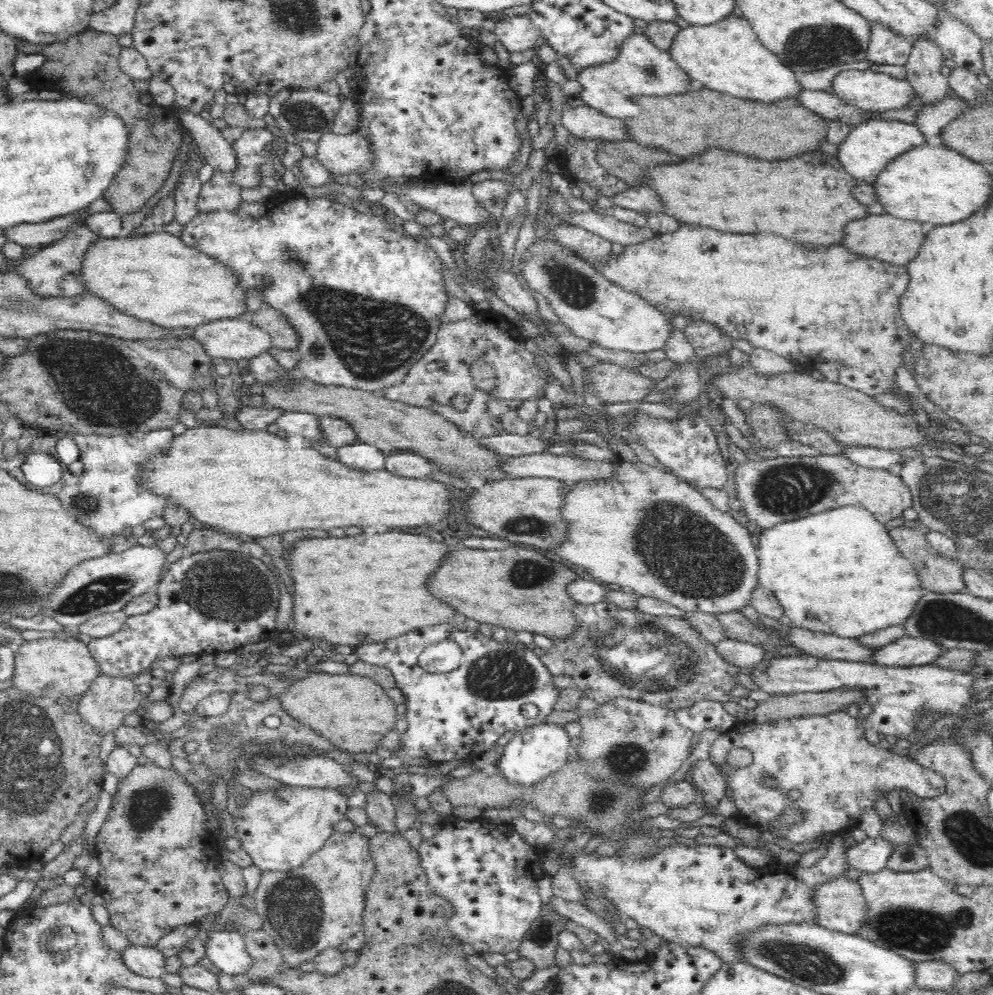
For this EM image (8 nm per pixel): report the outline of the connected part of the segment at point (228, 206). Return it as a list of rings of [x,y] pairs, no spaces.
[[[214,171],[210,182],[203,183],[197,202],[197,212],[202,214],[202,212],[225,210],[236,214],[244,202],[242,200],[242,187],[227,175]]]

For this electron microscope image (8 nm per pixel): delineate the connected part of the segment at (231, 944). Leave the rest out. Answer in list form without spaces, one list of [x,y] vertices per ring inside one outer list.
[[[226,927],[223,930],[210,932],[205,943],[205,948],[207,957],[222,973],[248,976],[253,972],[256,964],[255,960],[248,953],[246,943],[243,941],[243,932],[238,929]]]

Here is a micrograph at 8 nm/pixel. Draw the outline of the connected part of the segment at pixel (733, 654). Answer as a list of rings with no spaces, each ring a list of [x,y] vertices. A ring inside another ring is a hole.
[[[732,638],[714,645],[716,645],[720,657],[747,670],[751,670],[754,666],[758,666],[758,664],[762,664],[766,660],[766,646],[742,642]]]

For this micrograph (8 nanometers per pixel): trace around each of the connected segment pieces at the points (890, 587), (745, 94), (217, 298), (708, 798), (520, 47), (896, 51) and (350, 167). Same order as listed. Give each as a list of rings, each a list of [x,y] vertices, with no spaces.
[[[844,506],[764,529],[757,549],[759,584],[777,598],[798,629],[858,638],[904,624],[928,590],[923,588],[915,566],[896,547],[884,525],[862,507]]]
[[[732,16],[711,26],[690,25],[678,34],[670,53],[680,68],[693,80],[702,82],[706,89],[725,92],[738,98],[772,104],[784,98],[798,99],[798,96],[805,90],[799,83],[797,74],[787,68],[778,59],[776,53],[761,44],[756,32],[744,18]]]
[[[164,231],[134,237],[102,238],[91,246],[84,258],[83,277],[92,294],[106,298],[126,314],[168,328],[194,329],[200,324],[222,321],[224,318],[244,318],[242,314],[248,312],[248,294],[239,271],[186,244],[182,237]]]
[[[707,759],[700,760],[691,768],[692,784],[696,785],[704,798],[703,804],[709,812],[716,812],[718,802],[726,796],[726,778]]]
[[[527,15],[508,16],[490,27],[497,40],[510,53],[528,52],[541,43],[541,32],[532,25]]]
[[[871,23],[873,38],[868,48],[868,59],[873,65],[905,66],[910,59],[913,43],[897,37],[886,27]]]
[[[356,132],[344,134],[324,134],[318,142],[316,158],[332,174],[352,176],[368,174],[374,168],[374,151],[371,141]]]

